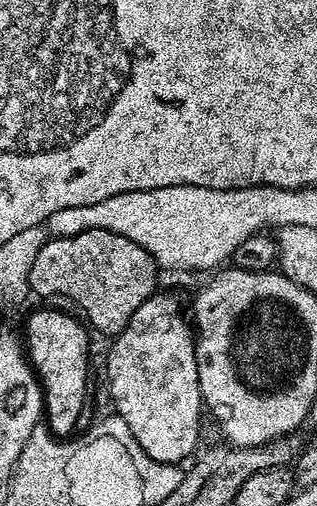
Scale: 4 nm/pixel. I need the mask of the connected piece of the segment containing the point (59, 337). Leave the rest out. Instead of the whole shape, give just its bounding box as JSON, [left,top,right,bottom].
[26,309,88,435]

